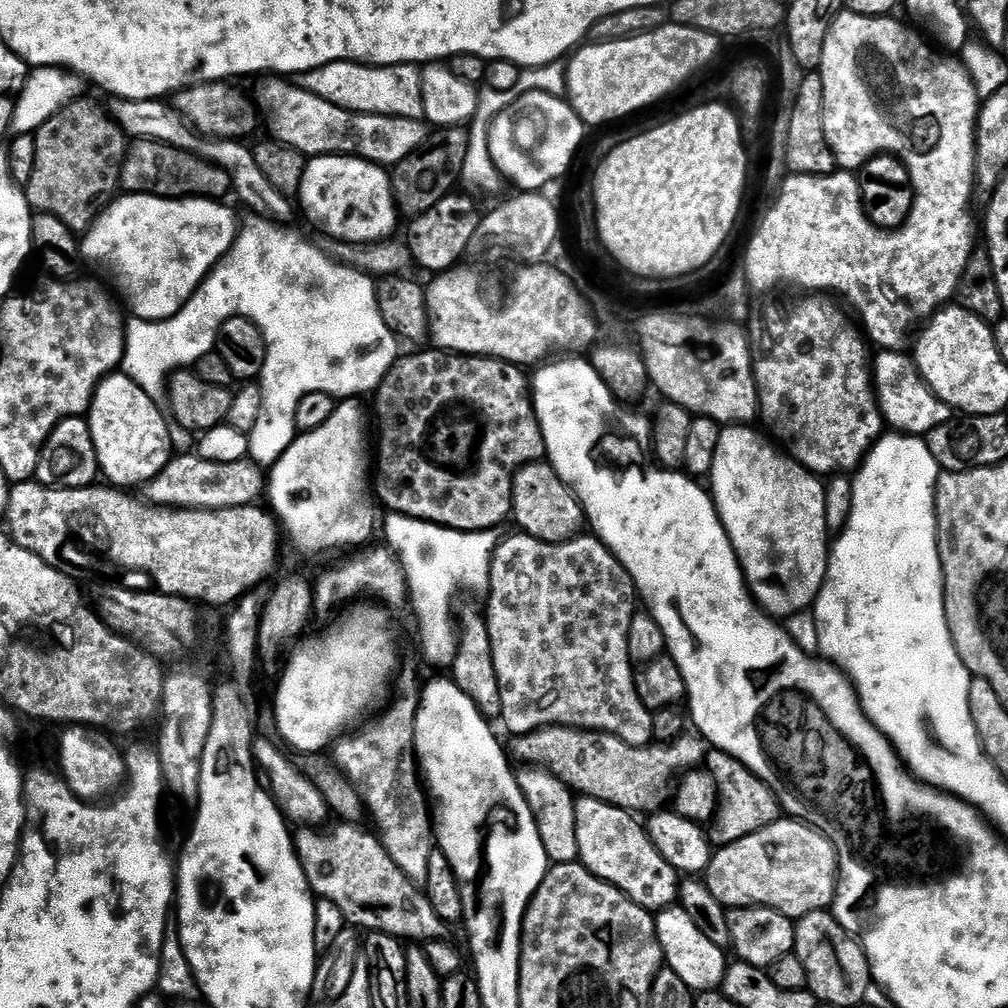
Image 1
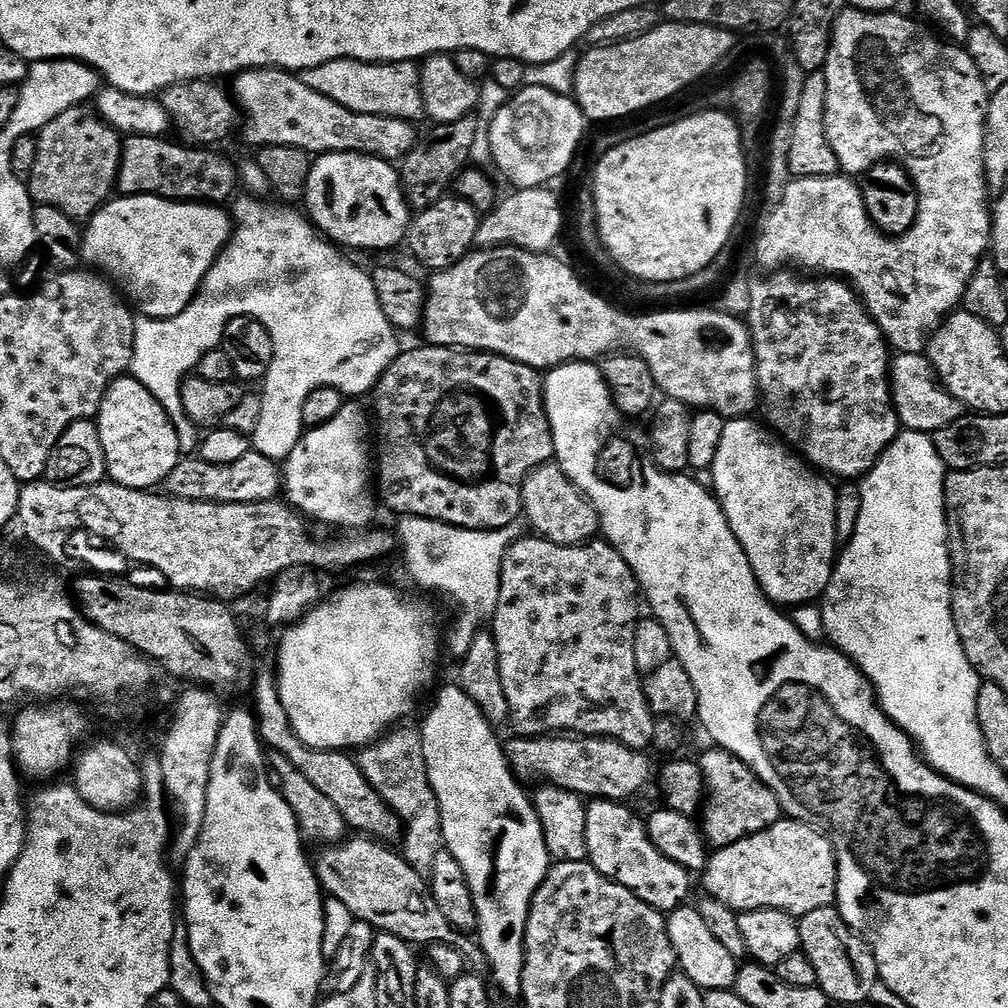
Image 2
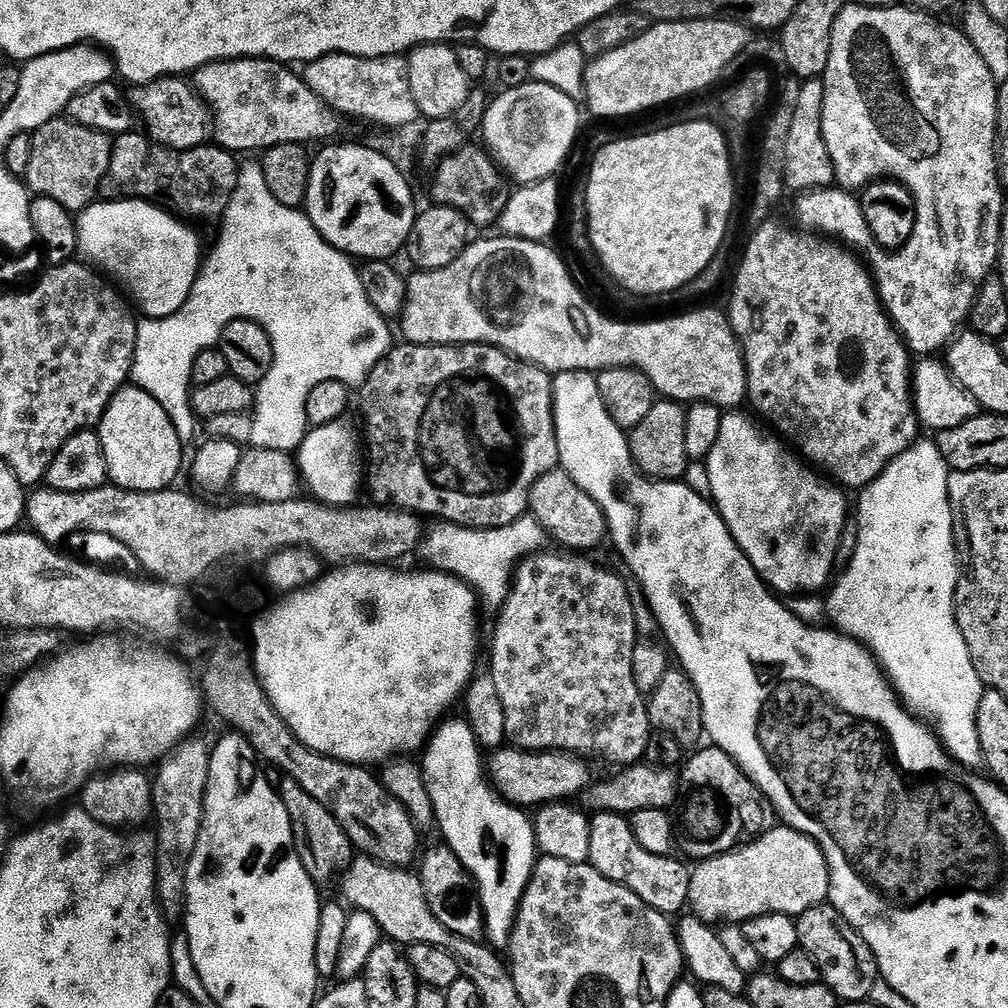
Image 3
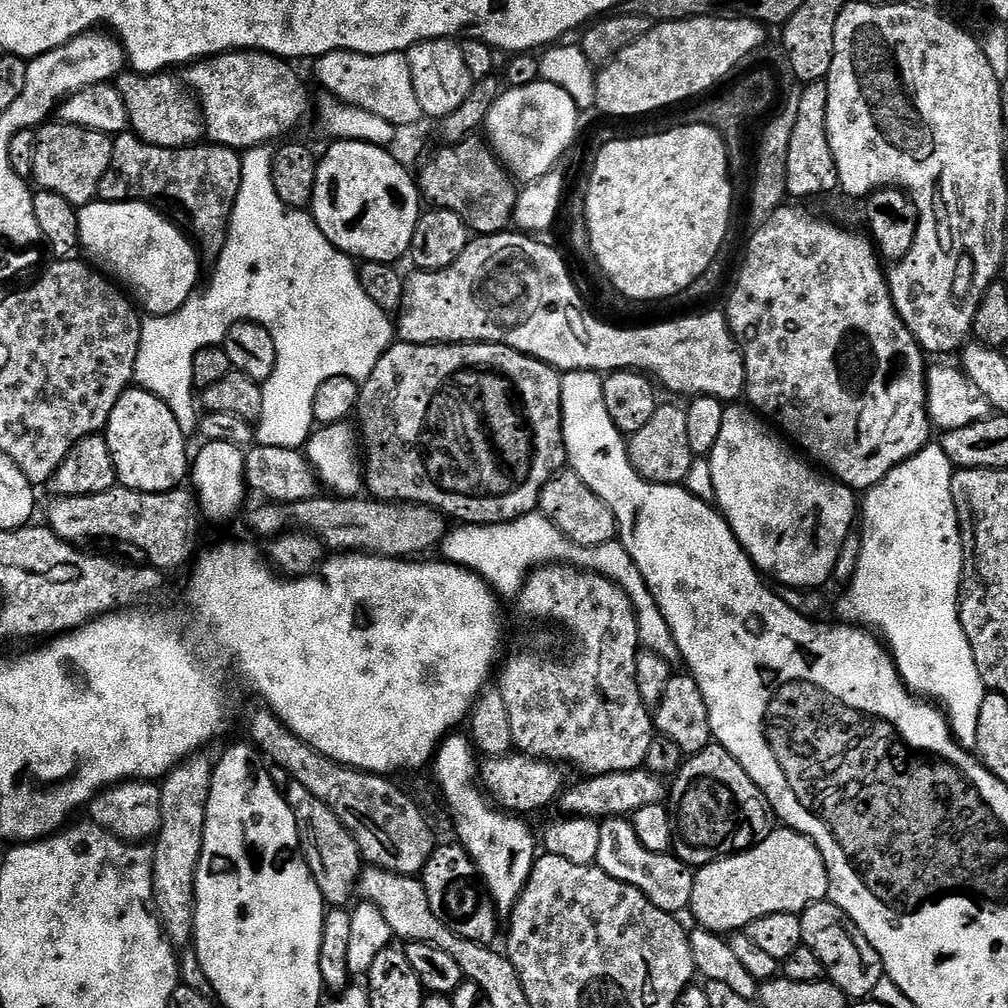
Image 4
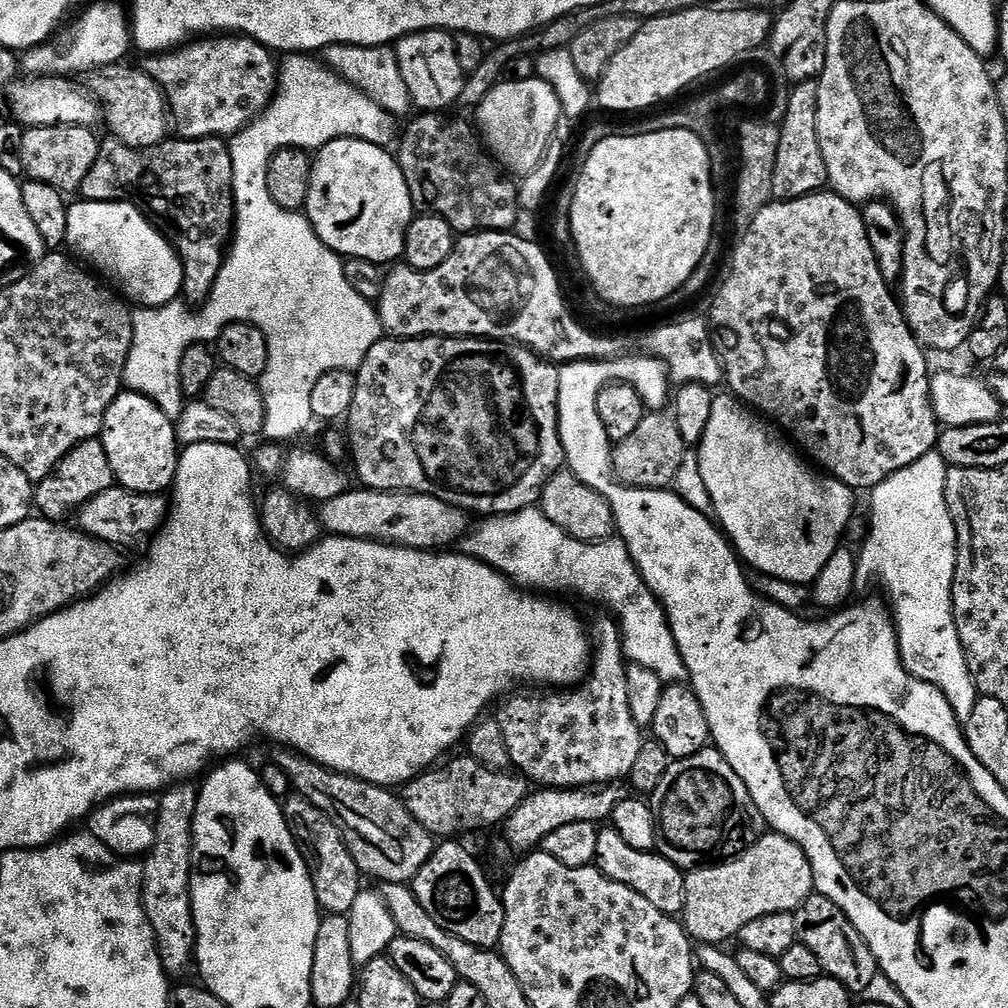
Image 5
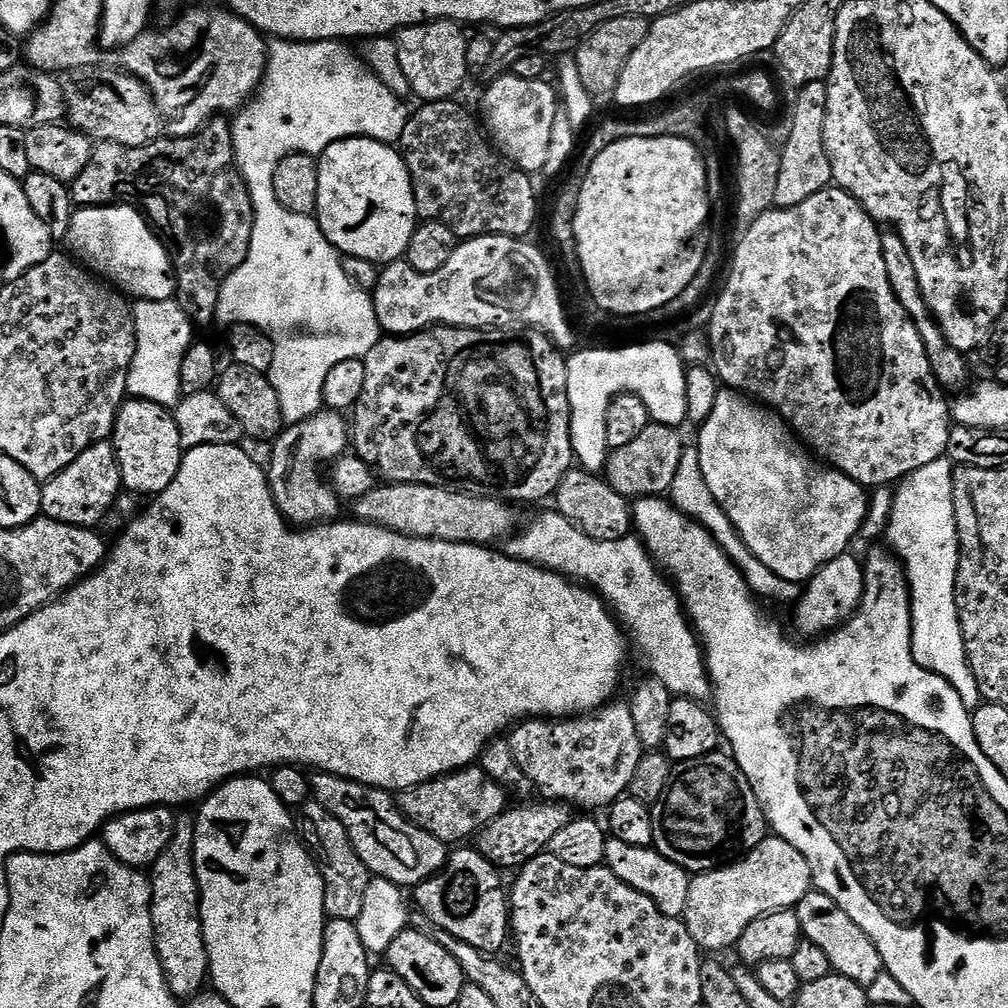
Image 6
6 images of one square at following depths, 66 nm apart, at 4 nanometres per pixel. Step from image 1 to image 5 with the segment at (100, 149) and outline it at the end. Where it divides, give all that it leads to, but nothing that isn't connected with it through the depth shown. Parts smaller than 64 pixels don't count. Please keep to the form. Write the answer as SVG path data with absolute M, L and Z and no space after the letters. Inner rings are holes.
M82 125L28 128L22 138L22 162L27 179L46 182L65 194L79 193L100 153L102 140L94 133L91 127Z

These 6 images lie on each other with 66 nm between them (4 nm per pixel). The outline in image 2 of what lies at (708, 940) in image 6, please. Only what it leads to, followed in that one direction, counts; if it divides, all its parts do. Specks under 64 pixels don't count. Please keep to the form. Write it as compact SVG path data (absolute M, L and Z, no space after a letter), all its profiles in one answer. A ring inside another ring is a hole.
M781 818L777 824L758 834L713 851L703 869L703 876L703 891L737 914L773 908L799 918L810 914L810 910L831 908L836 903L836 851L832 848L832 841L823 832L791 818Z

